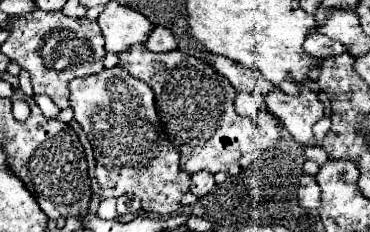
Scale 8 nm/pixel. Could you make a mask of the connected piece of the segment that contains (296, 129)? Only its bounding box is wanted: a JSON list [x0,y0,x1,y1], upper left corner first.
[266,89,324,145]

